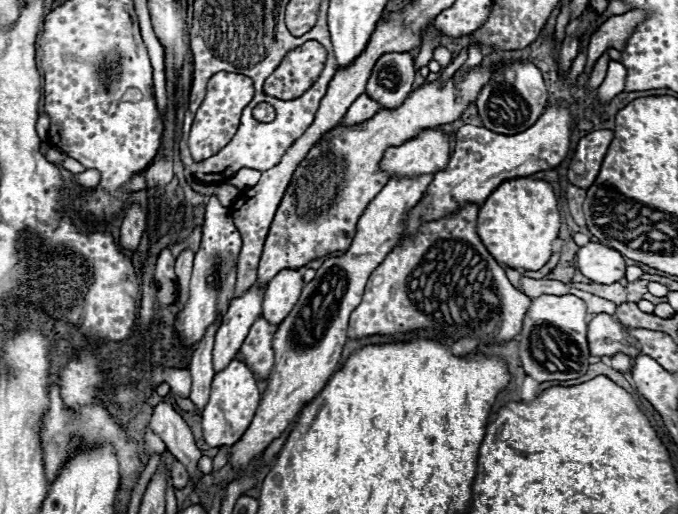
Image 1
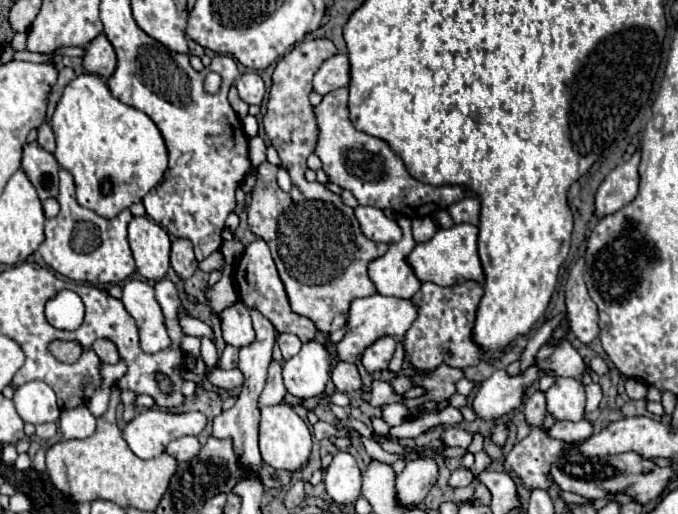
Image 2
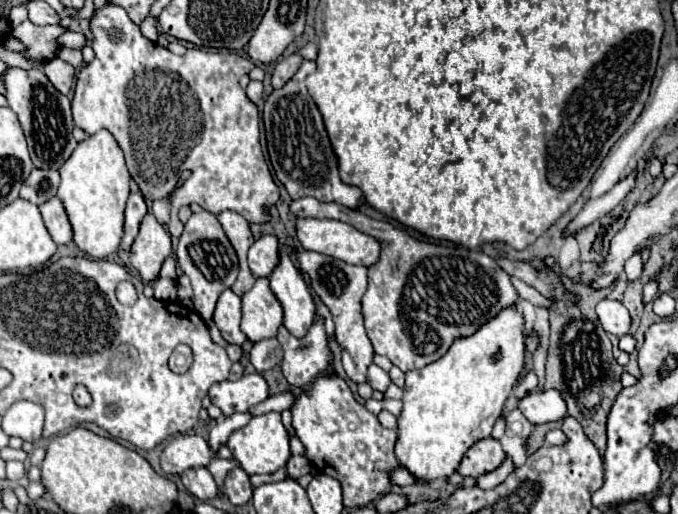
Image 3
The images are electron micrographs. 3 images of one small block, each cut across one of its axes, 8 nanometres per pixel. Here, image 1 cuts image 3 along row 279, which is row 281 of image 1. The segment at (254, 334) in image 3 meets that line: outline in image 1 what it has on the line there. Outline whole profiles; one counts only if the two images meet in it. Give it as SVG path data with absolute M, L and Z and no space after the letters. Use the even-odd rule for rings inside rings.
M480 64L470 68L458 84L454 82L454 76L444 80L444 84L440 80L422 84L412 90L398 108L380 110L368 122L352 128L338 124L324 136L324 140L316 142L294 170L294 176L276 210L258 266L258 284L270 282L282 270L302 268L314 258L328 256L336 250L346 252L354 238L358 218L366 210L368 202L390 180L390 176L380 170L380 160L386 148L414 138L422 128L434 128L458 120L468 104L478 98L480 90L490 82L496 70L496 64Z

